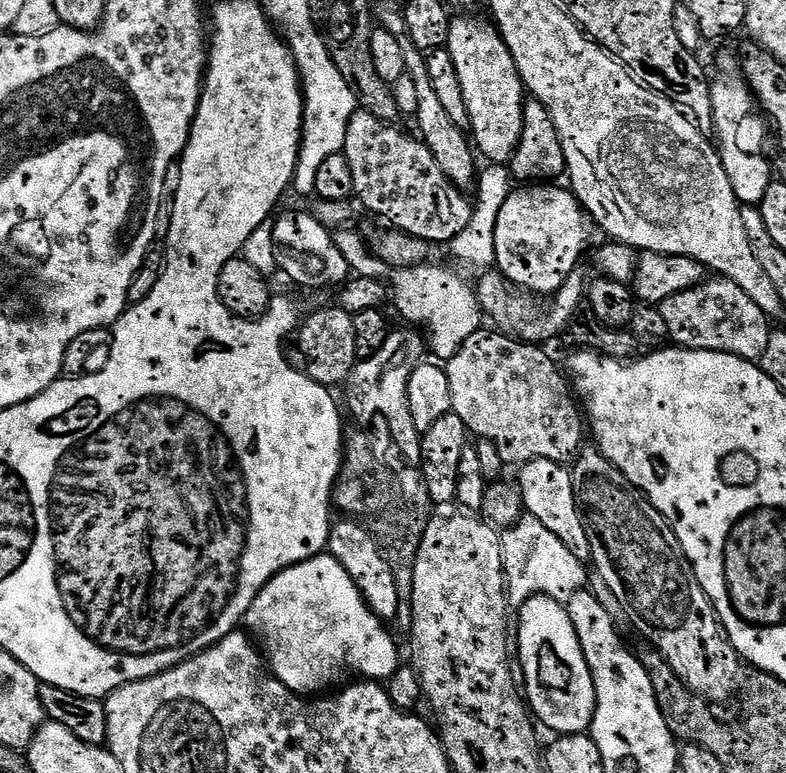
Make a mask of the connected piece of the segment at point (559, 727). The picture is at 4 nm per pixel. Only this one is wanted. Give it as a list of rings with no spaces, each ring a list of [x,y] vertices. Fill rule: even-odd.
[[[532,596],[526,603],[519,605],[518,612],[520,612],[520,668],[524,671],[522,692],[531,715],[539,723],[541,720],[550,731],[556,732],[552,734],[574,736],[587,733],[592,727],[592,715],[596,713],[594,678],[582,654],[582,646],[578,642],[574,622],[570,622],[567,607],[561,601],[549,596]]]

